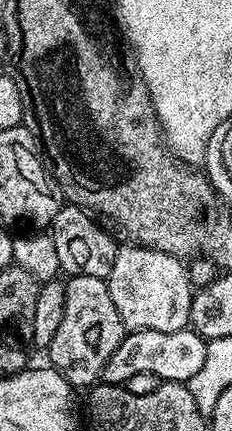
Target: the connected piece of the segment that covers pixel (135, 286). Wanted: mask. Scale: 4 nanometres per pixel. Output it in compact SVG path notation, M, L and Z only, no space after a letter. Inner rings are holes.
M128 242L117 247L114 266L106 279L125 329L169 332L189 327L194 285L189 265L177 256Z

